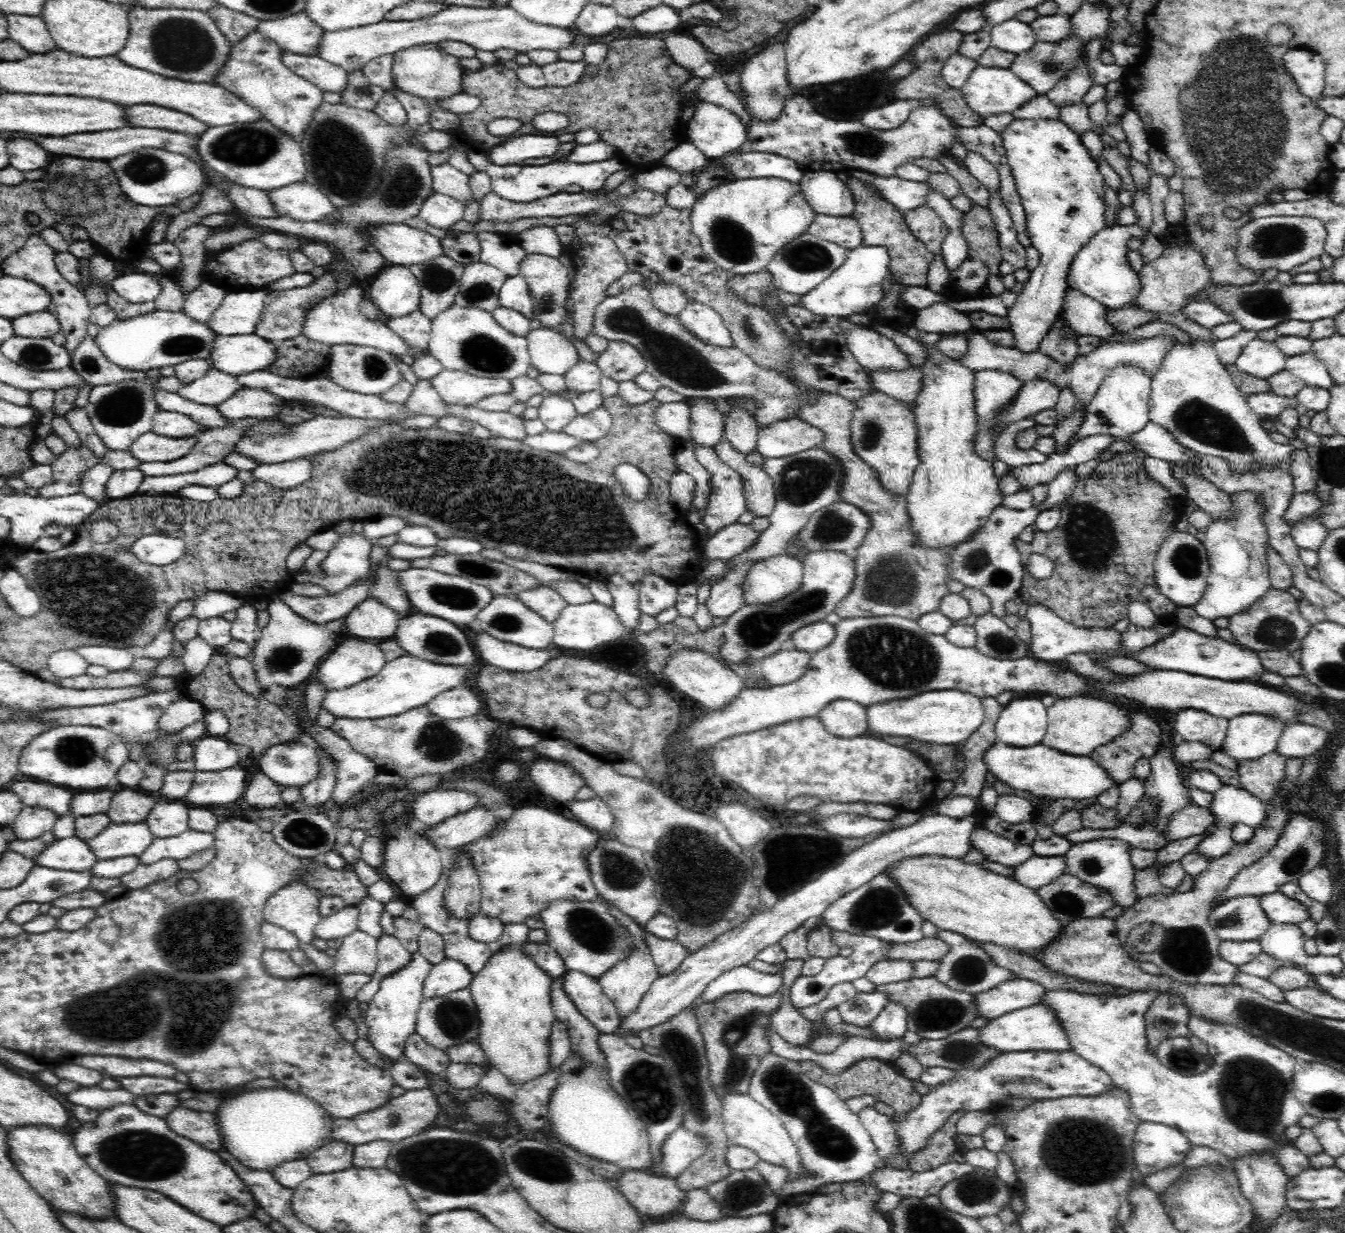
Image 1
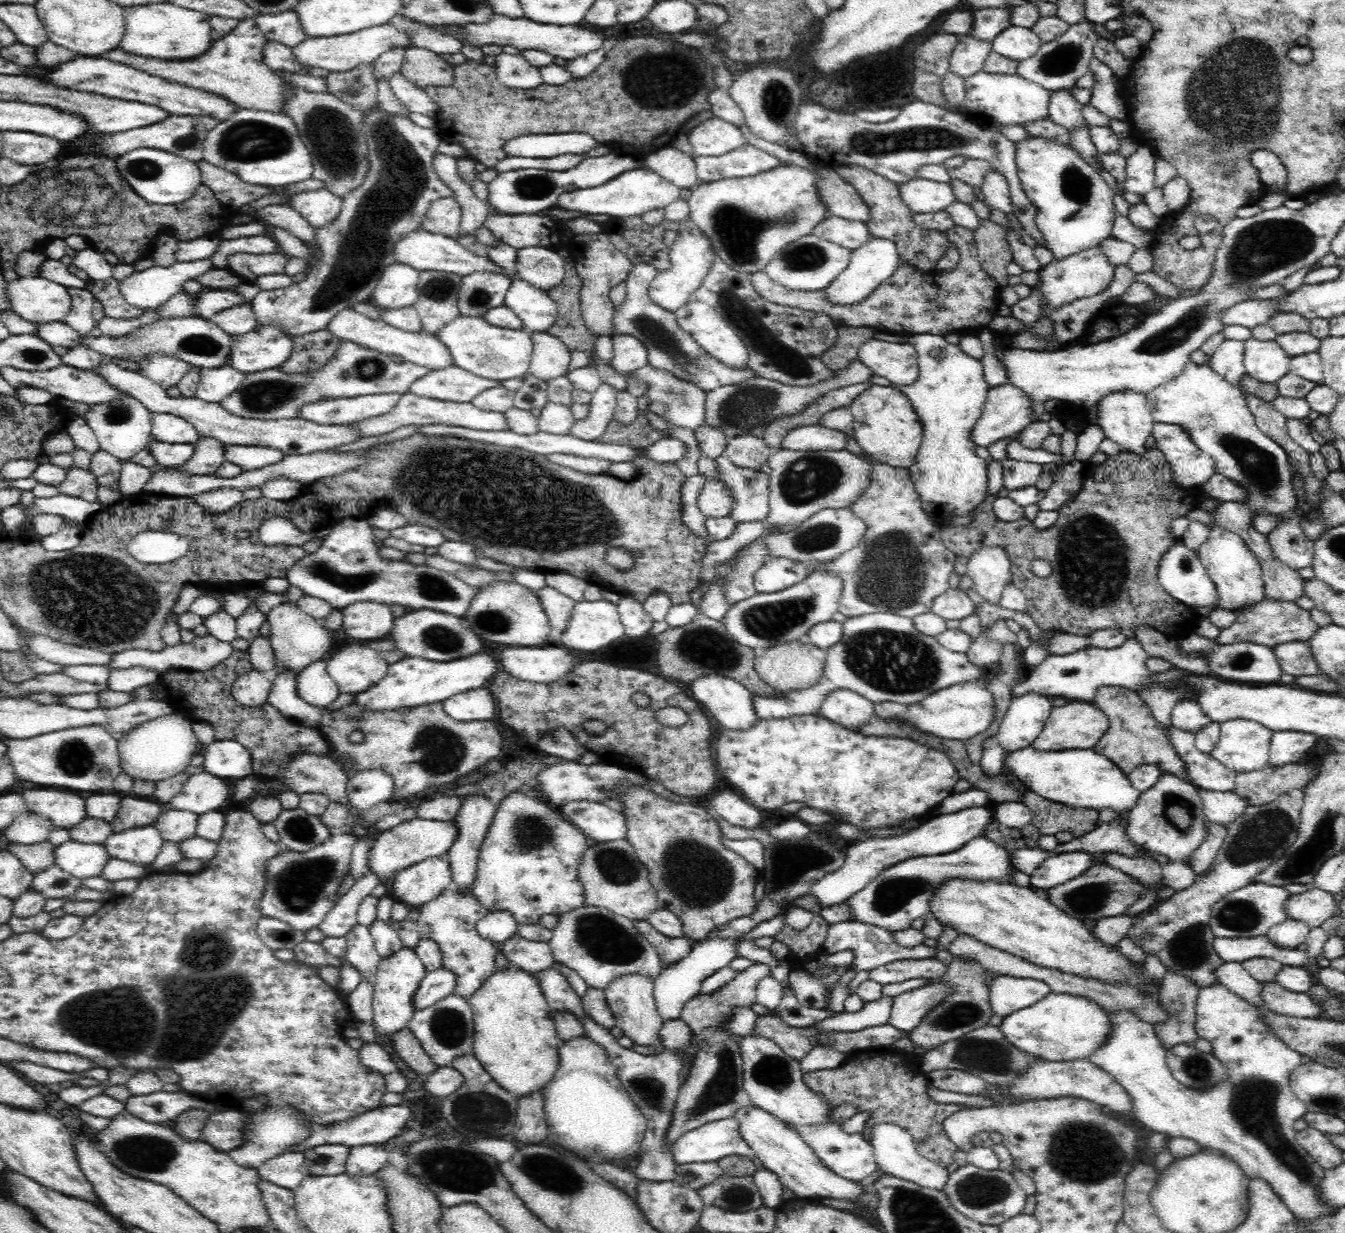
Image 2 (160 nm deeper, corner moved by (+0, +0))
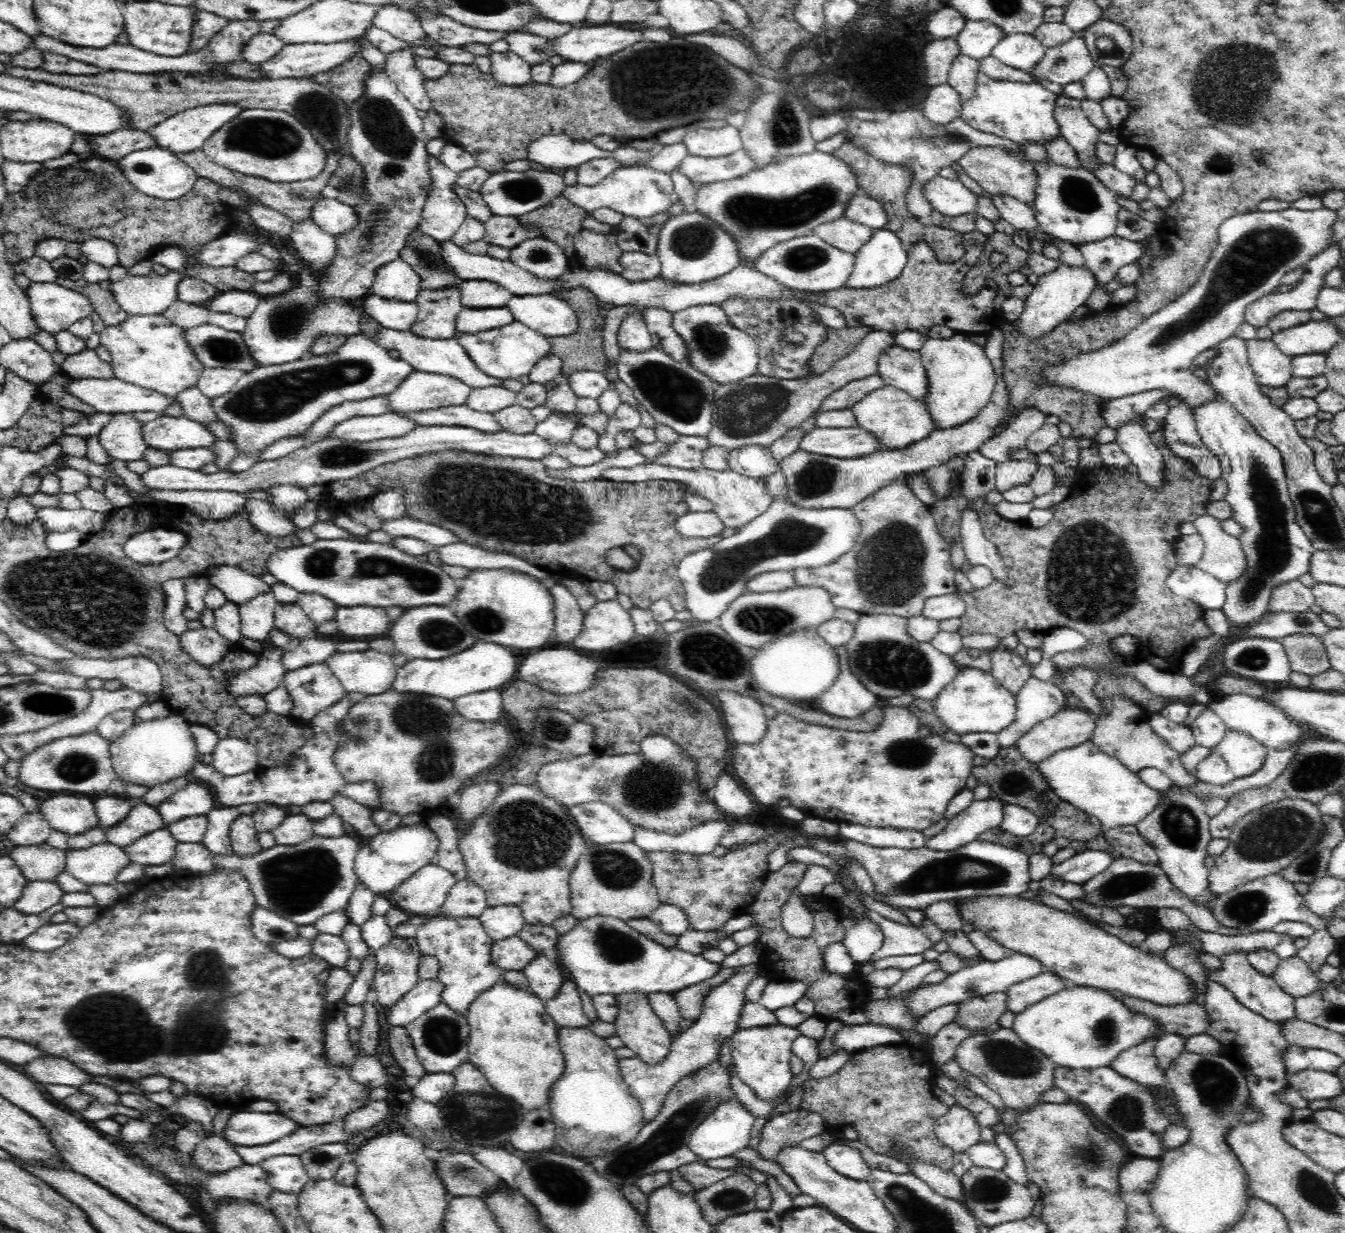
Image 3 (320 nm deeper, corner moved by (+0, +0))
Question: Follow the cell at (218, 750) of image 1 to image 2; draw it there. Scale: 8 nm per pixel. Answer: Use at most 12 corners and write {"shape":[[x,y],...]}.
{"shape":[[215,740],[202,753],[212,776],[254,774],[250,751],[237,740]]}

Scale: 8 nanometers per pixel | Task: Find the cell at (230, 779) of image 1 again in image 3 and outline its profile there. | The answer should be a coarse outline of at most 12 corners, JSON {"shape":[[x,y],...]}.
{"shape":[[190,781],[156,806],[167,828],[215,806],[212,791]]}

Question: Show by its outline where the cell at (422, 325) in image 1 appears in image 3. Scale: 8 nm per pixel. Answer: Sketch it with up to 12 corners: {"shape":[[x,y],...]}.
{"shape":[[368,294],[362,308],[384,329],[408,331],[416,301]]}

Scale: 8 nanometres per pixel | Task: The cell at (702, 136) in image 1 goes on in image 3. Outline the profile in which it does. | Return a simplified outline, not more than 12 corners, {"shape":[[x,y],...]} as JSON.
{"shape":[[734,126],[690,130],[690,155],[718,158],[742,149]]}

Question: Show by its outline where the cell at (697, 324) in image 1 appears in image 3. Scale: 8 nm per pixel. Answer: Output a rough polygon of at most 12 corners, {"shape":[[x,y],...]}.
{"shape":[[720,305],[685,308],[672,328],[688,364],[717,385],[754,376],[758,345]]}

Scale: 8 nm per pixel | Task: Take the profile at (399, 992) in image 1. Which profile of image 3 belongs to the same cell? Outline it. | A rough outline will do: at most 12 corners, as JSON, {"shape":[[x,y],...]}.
{"shape":[[415,937],[375,951],[372,996],[387,1010],[418,982]]}

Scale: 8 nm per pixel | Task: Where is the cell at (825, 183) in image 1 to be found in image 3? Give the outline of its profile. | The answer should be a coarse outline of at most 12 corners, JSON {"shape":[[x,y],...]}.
{"shape":[[858,192],[845,217],[878,231],[888,213],[880,201]]}

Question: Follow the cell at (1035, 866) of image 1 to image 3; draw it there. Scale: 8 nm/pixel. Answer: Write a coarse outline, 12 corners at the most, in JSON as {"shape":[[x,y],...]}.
{"shape":[[1086,849],[1052,867],[1052,876],[1084,884],[1114,860]]}

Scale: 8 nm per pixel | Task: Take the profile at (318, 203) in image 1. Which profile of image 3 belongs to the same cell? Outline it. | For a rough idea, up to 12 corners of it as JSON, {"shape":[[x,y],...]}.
{"shape":[[320,200],[313,222],[332,236],[350,232],[359,221],[356,208]]}

